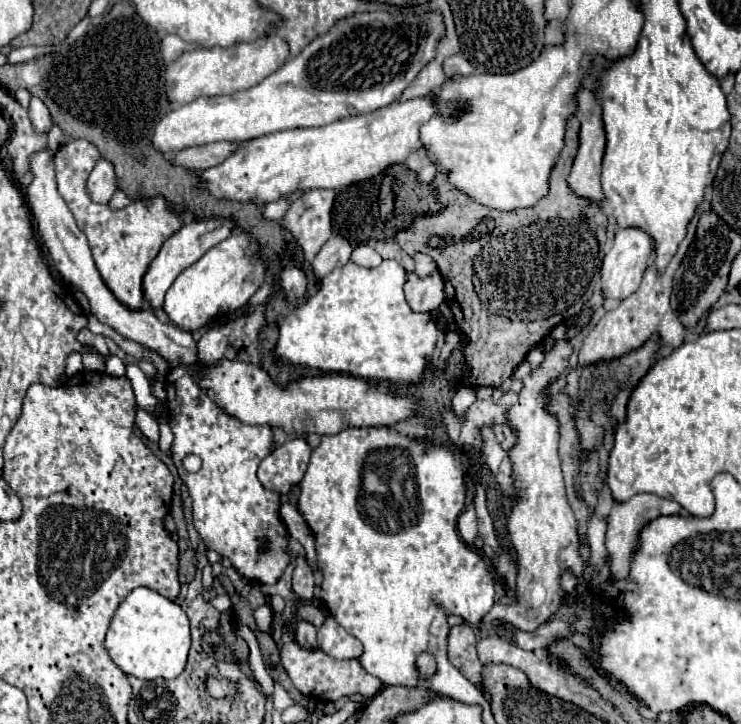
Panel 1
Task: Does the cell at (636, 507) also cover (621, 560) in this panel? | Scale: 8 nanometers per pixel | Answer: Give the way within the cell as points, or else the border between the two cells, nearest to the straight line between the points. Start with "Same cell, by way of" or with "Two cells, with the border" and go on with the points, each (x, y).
Same cell, by way of (628, 534)

